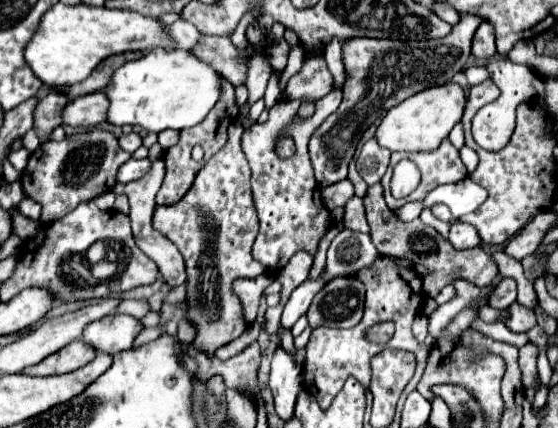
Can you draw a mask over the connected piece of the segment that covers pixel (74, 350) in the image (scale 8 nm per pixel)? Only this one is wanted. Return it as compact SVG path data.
M72 341L70 345L66 345L64 349L52 353L50 357L46 357L44 361L40 361L40 365L34 365L30 369L24 369L24 375L32 375L32 377L50 377L50 375L64 375L64 373L72 373L80 367L84 367L86 363L90 363L96 357L96 351L90 349L88 345L84 345L82 341Z

